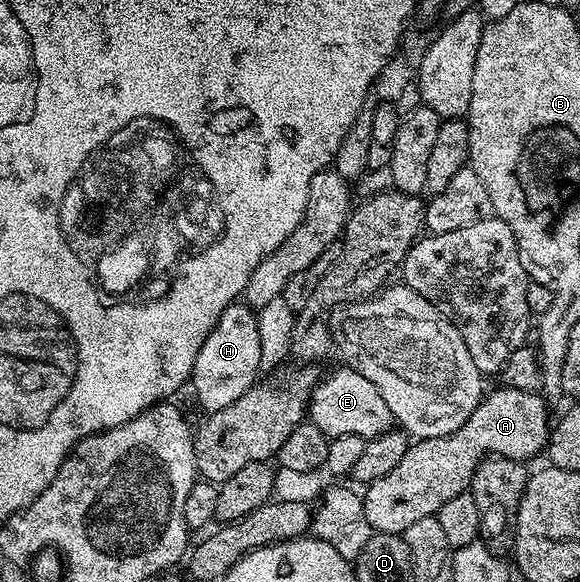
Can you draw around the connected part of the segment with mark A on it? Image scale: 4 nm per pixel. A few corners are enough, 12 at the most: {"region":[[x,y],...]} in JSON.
{"region":[[487,391],[460,430],[415,439],[360,502],[405,534],[469,489],[487,456],[530,462],[550,440],[538,392]]}

